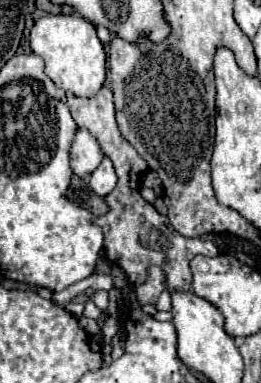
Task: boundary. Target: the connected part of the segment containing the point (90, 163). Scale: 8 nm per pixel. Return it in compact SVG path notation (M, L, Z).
M78 128L74 134L74 142L70 146L70 166L74 174L78 174L80 178L88 176L102 162L102 158L102 150L98 148L94 136L90 136L86 128Z

